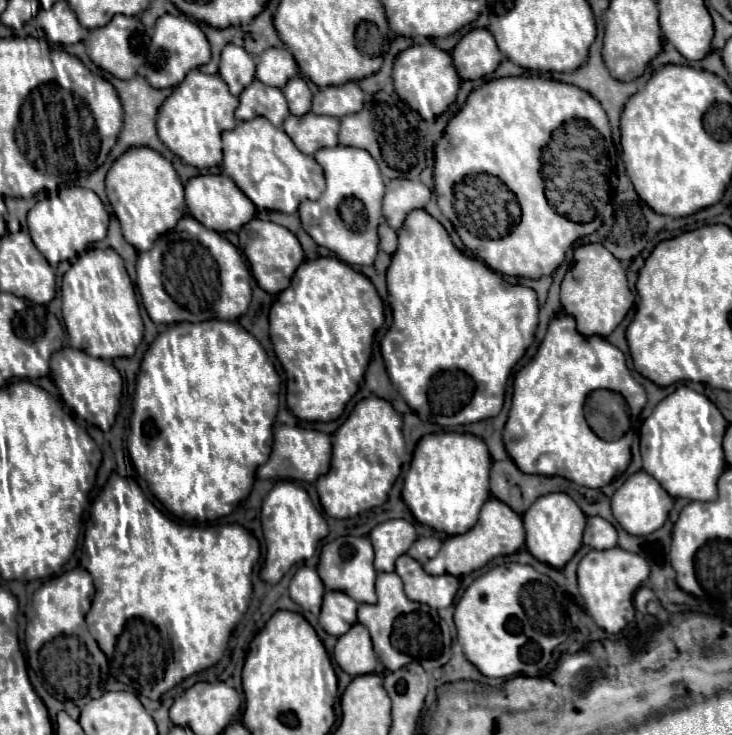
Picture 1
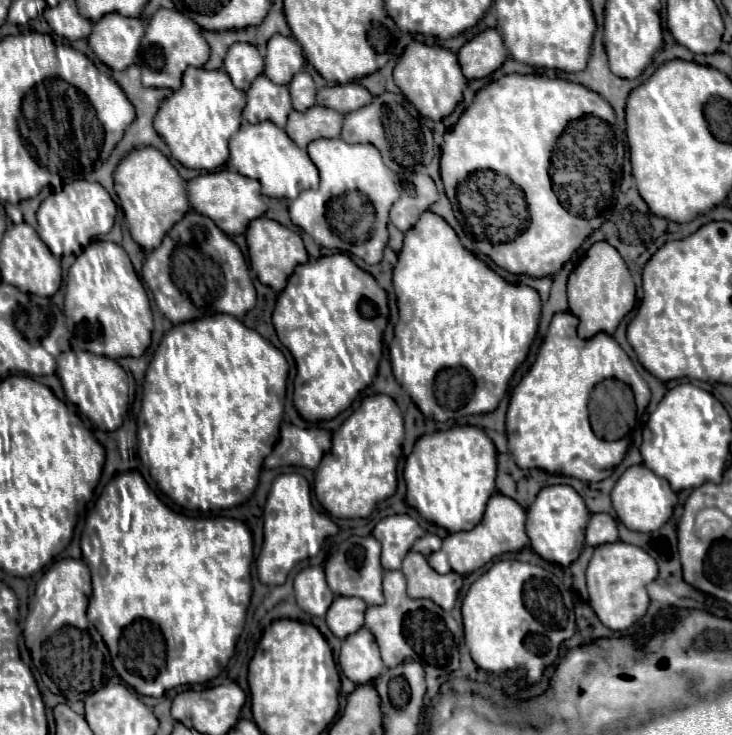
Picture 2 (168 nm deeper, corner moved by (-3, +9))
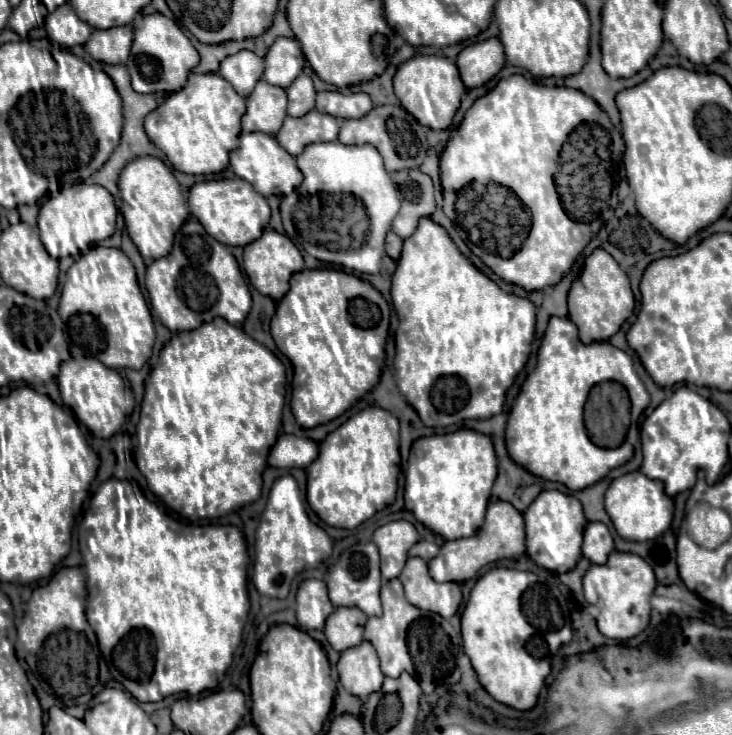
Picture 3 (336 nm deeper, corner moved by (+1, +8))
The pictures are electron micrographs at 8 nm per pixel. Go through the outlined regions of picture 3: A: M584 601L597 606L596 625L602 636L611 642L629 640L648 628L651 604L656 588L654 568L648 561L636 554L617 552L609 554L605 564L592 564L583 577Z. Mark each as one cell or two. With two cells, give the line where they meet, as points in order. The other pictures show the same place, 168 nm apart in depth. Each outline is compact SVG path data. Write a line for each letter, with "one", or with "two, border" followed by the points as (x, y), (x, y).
A: one

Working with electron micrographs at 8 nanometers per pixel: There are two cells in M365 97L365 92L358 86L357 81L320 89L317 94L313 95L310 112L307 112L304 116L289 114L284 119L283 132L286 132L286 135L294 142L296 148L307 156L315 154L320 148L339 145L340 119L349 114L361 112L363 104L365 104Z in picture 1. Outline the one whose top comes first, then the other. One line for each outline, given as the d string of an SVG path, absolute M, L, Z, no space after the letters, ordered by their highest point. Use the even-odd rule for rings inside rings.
M357 81L328 86L313 95L311 111L314 114L342 119L349 114L361 112L365 97L365 92L358 86Z
M310 111L304 116L289 114L284 119L283 132L286 132L300 152L310 156L320 148L339 145L339 126L339 118Z

